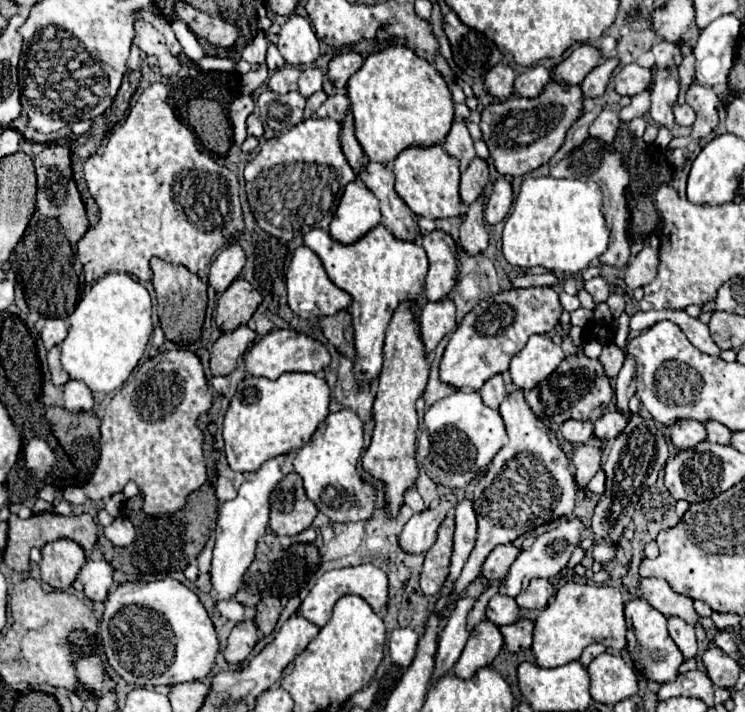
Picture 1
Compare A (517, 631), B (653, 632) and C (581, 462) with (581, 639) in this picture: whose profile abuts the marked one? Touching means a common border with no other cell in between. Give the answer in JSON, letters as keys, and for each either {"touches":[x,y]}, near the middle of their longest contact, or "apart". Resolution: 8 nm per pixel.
{"A":{"touches":[532,634]},"B":{"touches":[627,625]},"C":"apart"}

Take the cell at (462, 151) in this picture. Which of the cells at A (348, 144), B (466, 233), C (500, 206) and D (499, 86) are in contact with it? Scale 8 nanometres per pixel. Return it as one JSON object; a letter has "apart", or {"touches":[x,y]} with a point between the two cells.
{"A":"apart","B":"apart","C":"apart","D":"apart"}

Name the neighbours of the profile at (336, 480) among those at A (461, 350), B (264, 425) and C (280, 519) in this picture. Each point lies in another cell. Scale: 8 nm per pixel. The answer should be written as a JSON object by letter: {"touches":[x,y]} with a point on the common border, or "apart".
{"A":"apart","B":{"touches":[312,435]},"C":{"touches":[305,491]}}

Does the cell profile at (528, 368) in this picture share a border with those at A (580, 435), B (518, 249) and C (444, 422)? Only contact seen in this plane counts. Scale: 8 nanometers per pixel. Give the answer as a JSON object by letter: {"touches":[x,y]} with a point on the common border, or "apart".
{"A":"apart","B":"apart","C":"apart"}

